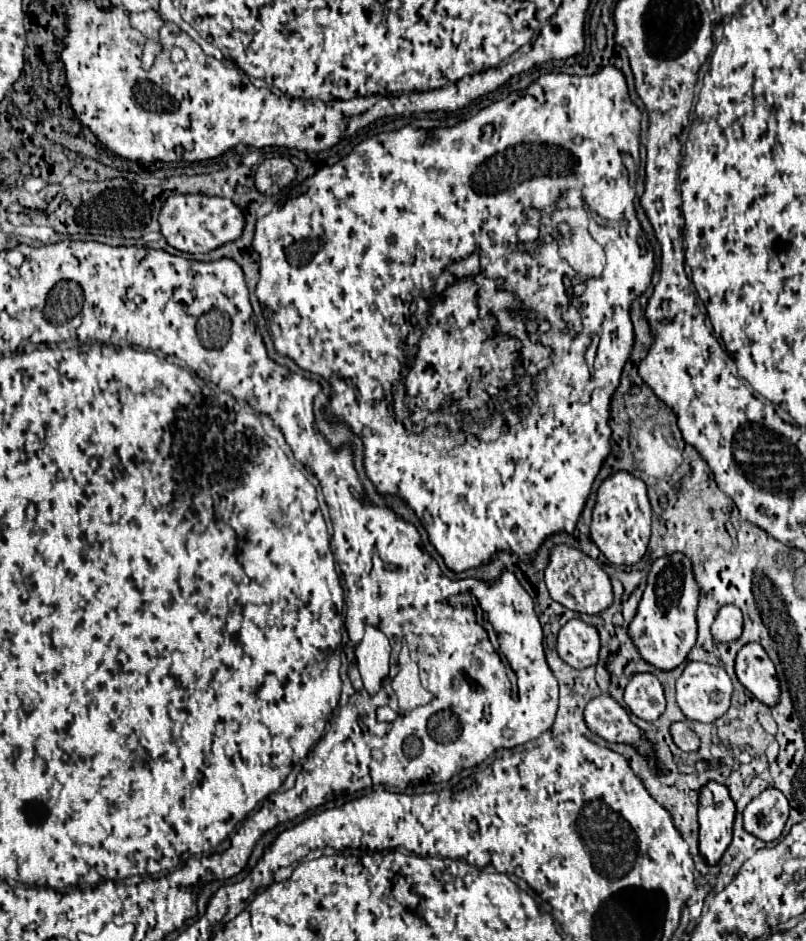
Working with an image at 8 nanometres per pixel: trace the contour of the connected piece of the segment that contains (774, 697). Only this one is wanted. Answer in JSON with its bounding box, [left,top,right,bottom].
[735,644,781,706]

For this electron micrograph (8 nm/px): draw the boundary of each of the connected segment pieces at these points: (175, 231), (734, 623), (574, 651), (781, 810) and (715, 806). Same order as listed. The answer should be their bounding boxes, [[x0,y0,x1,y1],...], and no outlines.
[[159,194,245,254],[711,606,743,642],[557,620,599,668],[743,788,789,842],[699,782,735,866]]

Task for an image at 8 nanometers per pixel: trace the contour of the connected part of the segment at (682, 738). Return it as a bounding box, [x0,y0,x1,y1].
[671,722,701,752]

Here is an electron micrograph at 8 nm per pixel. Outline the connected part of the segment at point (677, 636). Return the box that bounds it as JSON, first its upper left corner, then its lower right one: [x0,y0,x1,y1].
[627,554,699,672]

